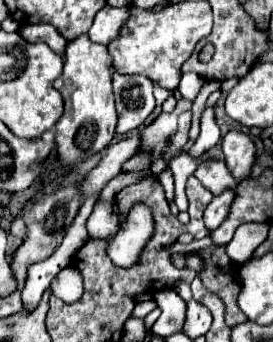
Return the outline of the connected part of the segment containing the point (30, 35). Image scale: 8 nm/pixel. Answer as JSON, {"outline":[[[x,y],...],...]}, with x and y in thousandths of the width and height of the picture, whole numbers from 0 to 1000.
{"outline":[[[114,67],[114,73],[77,73],[70,79],[70,102],[92,114],[92,120],[114,120],[114,126],[172,126],[209,161],[231,161],[238,155],[238,132],[245,132],[245,114],[231,114],[209,85],[179,67]]]}

